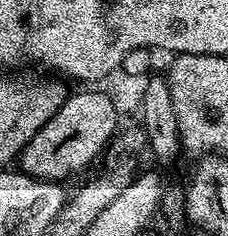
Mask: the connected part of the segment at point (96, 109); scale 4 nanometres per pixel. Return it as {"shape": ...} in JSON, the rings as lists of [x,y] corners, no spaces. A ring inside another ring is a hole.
{"shape":[[[89,87],[86,93],[73,93],[66,101],[62,100],[54,109],[51,119],[47,119],[45,126],[25,144],[19,154],[19,169],[29,177],[38,177],[41,181],[64,182],[64,177],[72,173],[81,173],[93,160],[100,158],[109,148],[110,141],[118,132],[117,105],[105,93],[96,93],[96,88]]]}

